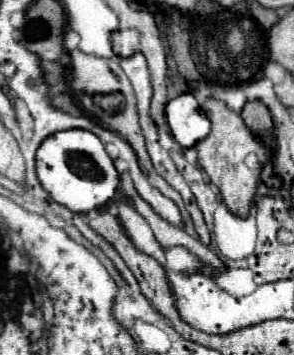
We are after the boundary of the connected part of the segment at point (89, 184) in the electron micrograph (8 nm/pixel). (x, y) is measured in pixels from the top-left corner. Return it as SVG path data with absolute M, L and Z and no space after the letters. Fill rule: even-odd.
M83 128L61 130L47 136L37 148L35 162L39 182L49 196L77 214L103 206L109 198L113 198L115 188L119 186L119 174L113 166L113 160L105 152L103 142L93 132Z

